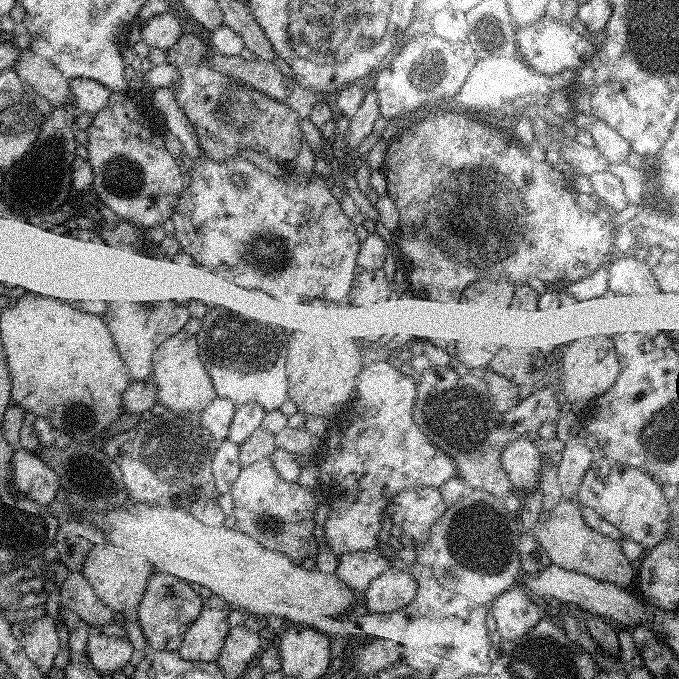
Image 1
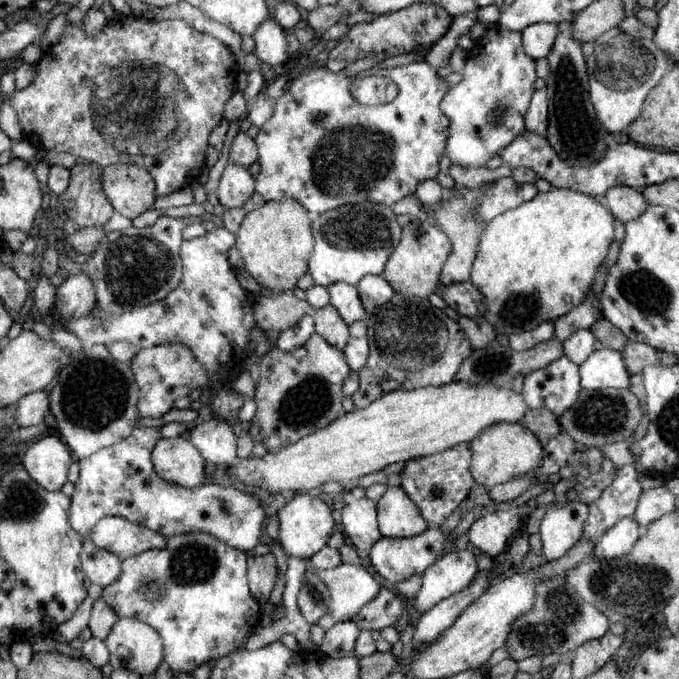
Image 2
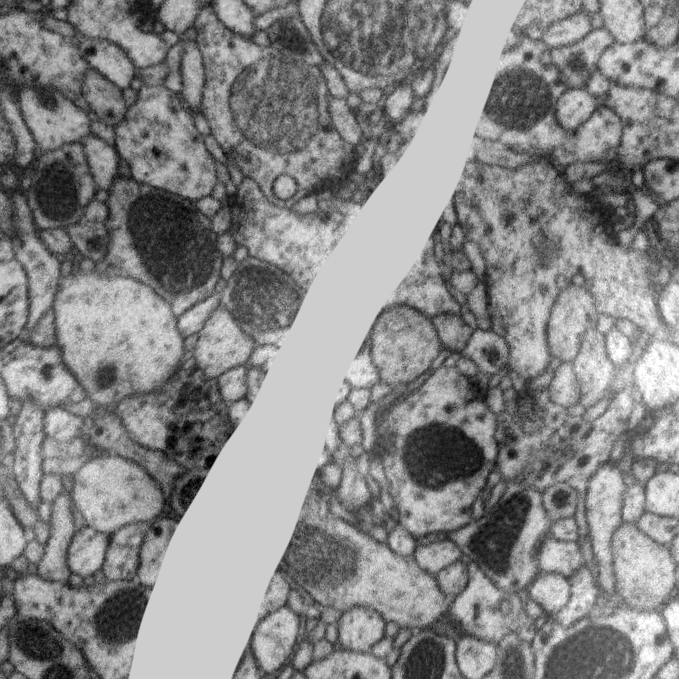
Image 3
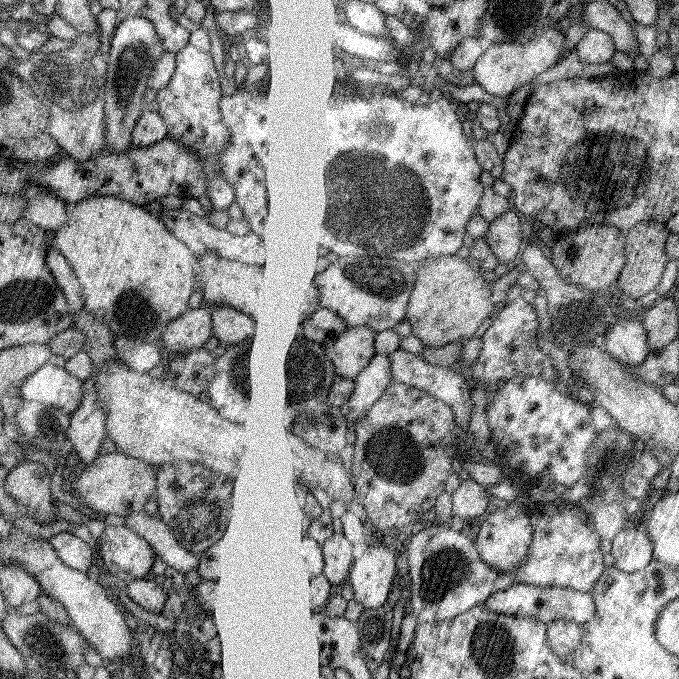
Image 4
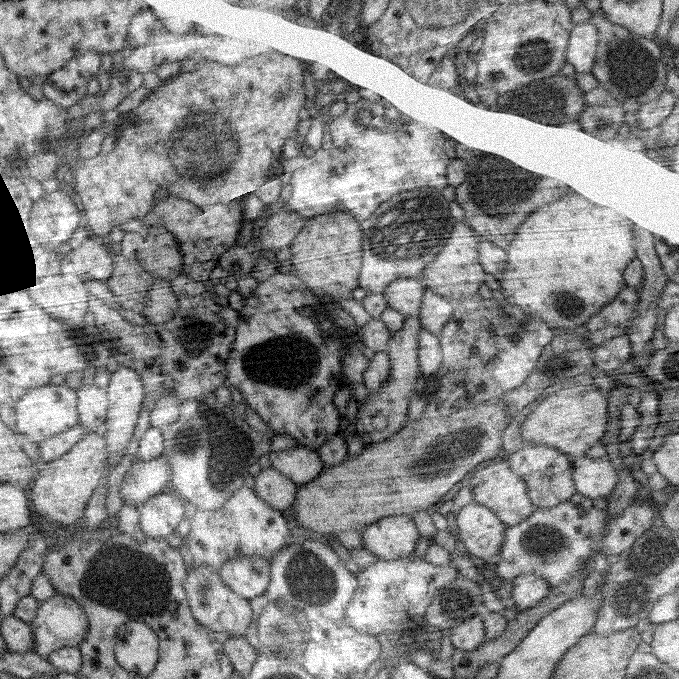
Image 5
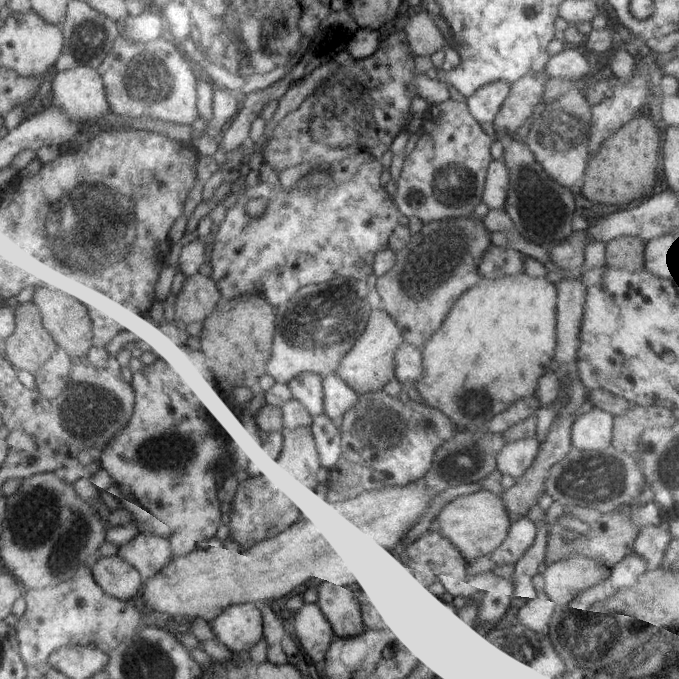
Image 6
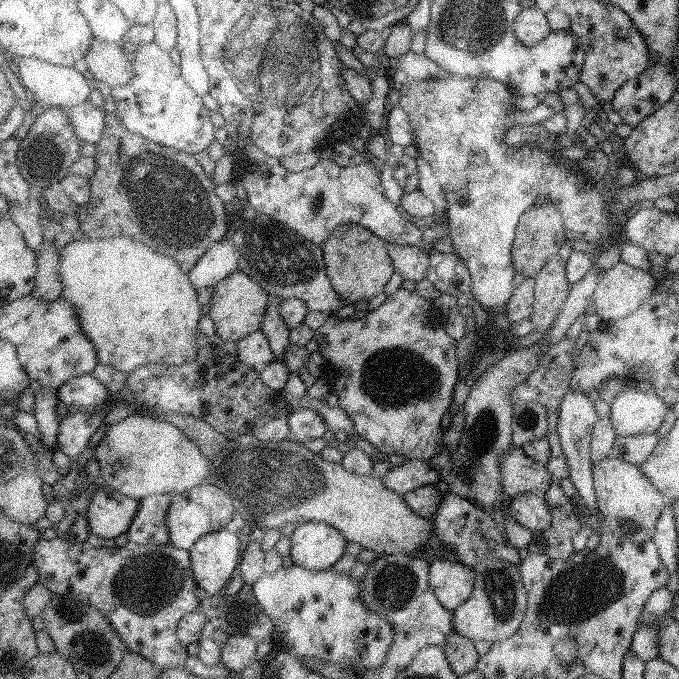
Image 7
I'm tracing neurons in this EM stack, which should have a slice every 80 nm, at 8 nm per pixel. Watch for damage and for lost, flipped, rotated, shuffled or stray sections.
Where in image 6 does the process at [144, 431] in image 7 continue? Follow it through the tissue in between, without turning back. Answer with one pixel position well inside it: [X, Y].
[474, 524]

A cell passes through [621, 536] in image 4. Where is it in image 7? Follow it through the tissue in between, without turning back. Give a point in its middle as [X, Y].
[530, 510]

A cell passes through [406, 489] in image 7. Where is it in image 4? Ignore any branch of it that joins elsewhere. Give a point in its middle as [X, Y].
[470, 501]

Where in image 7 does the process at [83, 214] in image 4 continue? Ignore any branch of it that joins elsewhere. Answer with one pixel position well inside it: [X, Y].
[139, 308]

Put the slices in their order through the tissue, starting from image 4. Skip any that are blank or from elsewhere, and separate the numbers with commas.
4, 2, 1, 6, 5, 3, 7

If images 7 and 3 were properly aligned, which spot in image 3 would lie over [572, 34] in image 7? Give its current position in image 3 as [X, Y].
[615, 113]

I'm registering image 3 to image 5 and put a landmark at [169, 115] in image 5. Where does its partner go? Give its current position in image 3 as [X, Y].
[573, 214]

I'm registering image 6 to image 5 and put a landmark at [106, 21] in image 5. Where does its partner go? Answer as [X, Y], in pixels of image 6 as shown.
[10, 90]

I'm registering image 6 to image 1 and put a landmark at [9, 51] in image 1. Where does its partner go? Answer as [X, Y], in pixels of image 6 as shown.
[564, 62]

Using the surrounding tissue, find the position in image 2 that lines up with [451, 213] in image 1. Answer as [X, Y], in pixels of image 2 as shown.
[168, 110]

